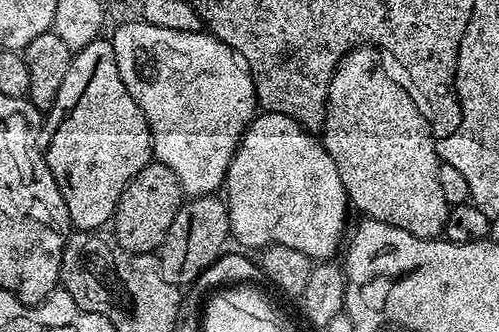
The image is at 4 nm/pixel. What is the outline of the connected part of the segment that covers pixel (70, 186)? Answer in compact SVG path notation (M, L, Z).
M98 40L87 44L87 48L83 48L74 53L71 68L67 68L67 77L63 79L63 84L59 87L59 96L55 100L53 109L48 111L47 122L53 125L53 135L49 138L49 146L47 142L47 145L44 147L45 163L49 165L51 172L55 176L55 184L59 184L59 192L63 196L63 204L67 204L70 223L81 232L97 232L102 228L108 227L110 223L112 223L113 214L117 211L117 205L129 181L131 181L144 166L154 161L153 137L149 134L149 125L143 116L143 112L135 104L135 100L131 100L131 96L127 92L127 88L119 76L119 68L115 64L115 52L113 51L112 41L105 40L104 42L104 40Z

